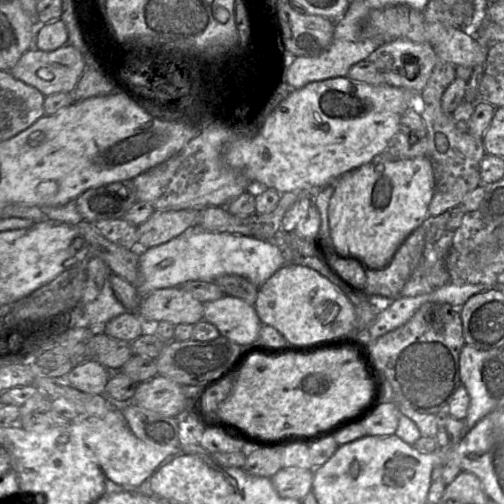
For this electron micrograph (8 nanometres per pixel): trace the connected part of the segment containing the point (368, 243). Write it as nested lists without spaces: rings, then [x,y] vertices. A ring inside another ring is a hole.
[[[384,152],[341,176],[334,183],[334,194],[328,207],[331,245],[337,256],[359,260],[367,270],[386,267],[401,244],[430,216],[429,205],[434,195],[435,181],[432,164],[427,156],[406,160],[384,157]]]

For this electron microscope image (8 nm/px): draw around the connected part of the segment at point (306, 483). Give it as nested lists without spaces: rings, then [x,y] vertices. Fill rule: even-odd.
[[[281,468],[270,479],[280,497],[301,501],[312,489],[313,469]]]

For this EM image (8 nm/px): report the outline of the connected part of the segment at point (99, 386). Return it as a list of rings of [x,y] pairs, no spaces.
[[[89,359],[74,368],[63,378],[73,388],[88,394],[104,395],[111,372],[94,359]]]

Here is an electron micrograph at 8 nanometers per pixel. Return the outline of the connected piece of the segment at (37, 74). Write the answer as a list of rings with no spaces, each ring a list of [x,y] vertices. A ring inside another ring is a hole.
[[[65,44],[53,51],[30,48],[25,51],[9,72],[22,82],[35,87],[44,96],[58,92],[70,92],[76,86],[86,69],[81,52],[70,44]]]

